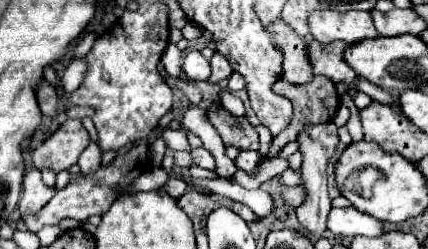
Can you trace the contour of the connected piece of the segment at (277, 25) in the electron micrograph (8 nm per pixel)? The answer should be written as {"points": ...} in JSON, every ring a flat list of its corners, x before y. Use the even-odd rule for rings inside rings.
{"points":[[277,18,271,26,267,26,275,48,283,54,283,72,281,76,291,84,307,84,313,80,311,62,307,58,307,40,297,38,297,34,283,22,283,18]]}

